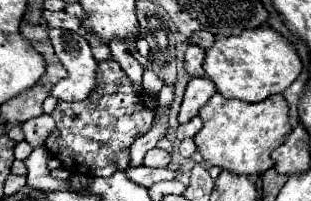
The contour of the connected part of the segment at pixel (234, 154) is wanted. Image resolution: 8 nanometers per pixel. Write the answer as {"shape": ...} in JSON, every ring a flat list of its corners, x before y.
{"shape":[[217,92,201,106,199,118,203,120,203,128,195,136,195,144,201,156,211,166,245,176,269,170,275,164,271,162,271,152,283,142,283,134,291,130,289,108,281,94,269,96,259,104,247,104,243,100,227,100]]}

